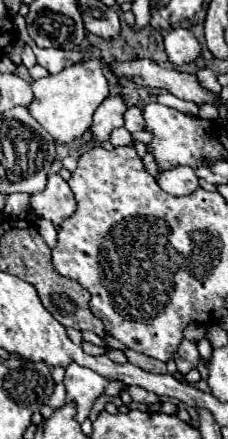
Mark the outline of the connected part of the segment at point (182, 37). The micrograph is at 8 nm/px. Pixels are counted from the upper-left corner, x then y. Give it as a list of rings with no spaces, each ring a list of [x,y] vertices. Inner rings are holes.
[[[179,26],[165,34],[165,52],[171,64],[181,66],[181,64],[197,60],[201,54],[201,46],[191,30]]]

